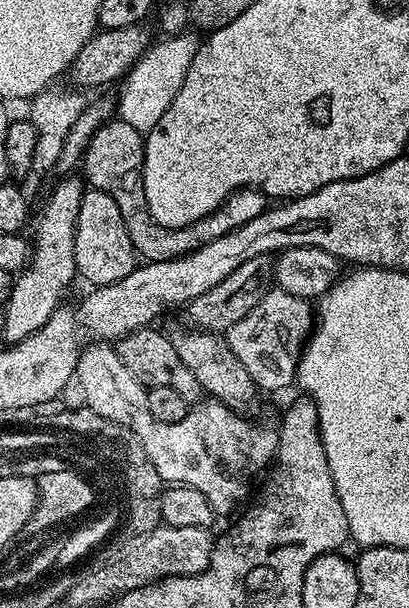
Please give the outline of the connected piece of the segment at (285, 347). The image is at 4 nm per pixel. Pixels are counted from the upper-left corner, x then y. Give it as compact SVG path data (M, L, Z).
M271 288L249 313L233 324L233 328L225 331L225 337L233 356L241 360L245 372L249 372L256 387L263 391L283 390L296 381L299 356L312 333L312 303L301 296Z

